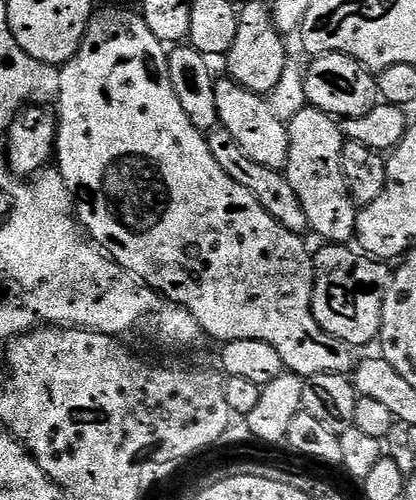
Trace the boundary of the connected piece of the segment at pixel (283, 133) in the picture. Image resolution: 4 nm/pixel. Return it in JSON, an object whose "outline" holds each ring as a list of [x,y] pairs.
{"outline":[[[221,76],[215,84],[215,104],[219,108],[220,129],[235,136],[235,144],[243,148],[243,156],[251,156],[255,164],[284,171],[289,151],[289,127],[275,116],[275,112],[271,112],[268,101],[262,95],[243,88],[228,76]]]}

